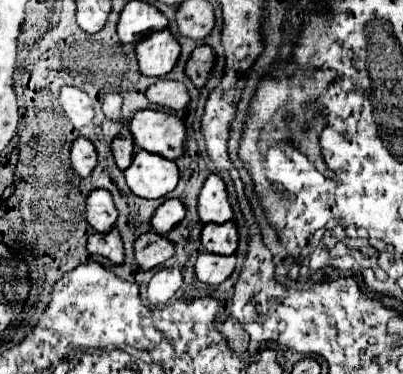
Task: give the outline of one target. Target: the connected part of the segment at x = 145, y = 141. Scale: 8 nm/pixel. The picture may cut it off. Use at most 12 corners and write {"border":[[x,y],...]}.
{"border":[[134,113],[128,129],[136,147],[164,159],[186,153],[182,117]]}

